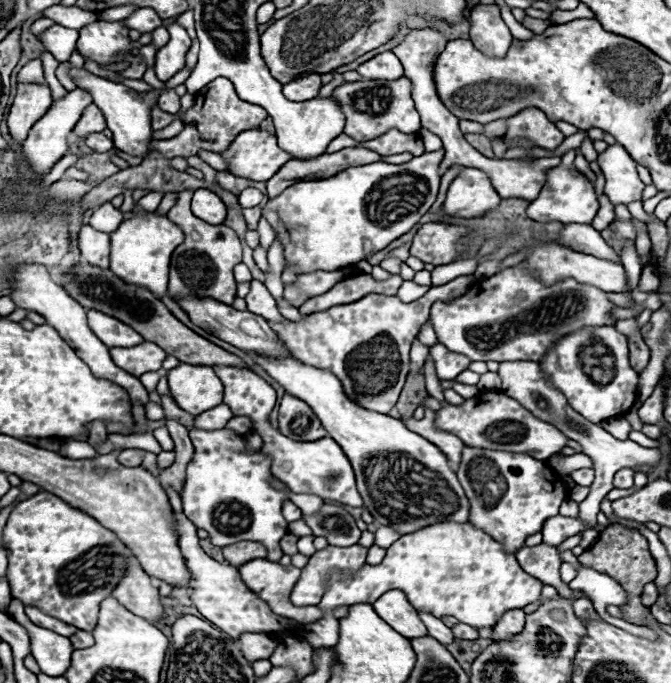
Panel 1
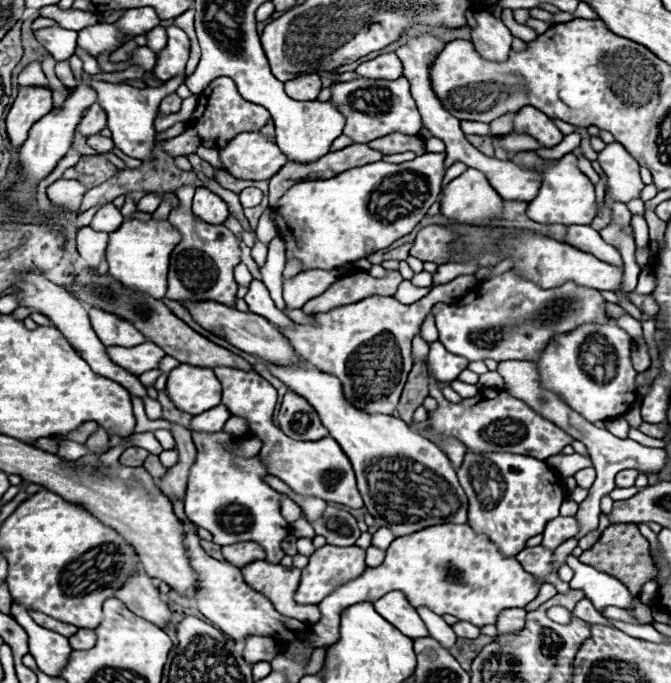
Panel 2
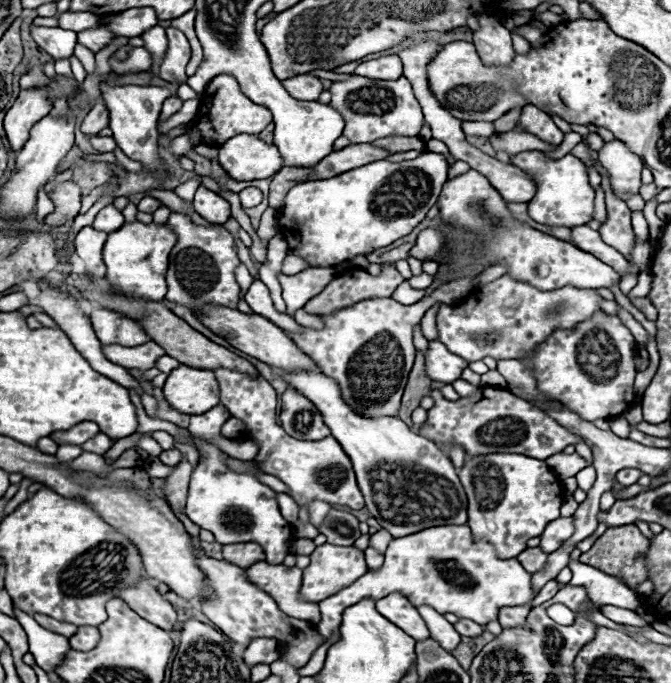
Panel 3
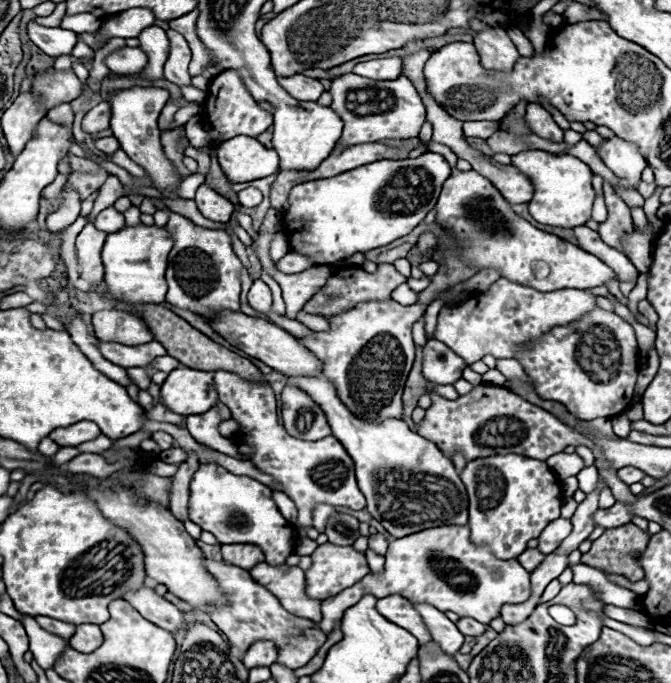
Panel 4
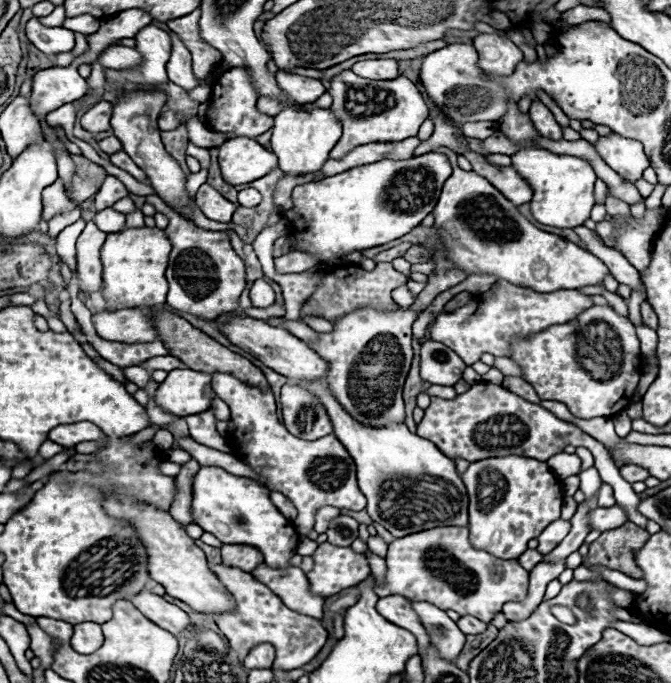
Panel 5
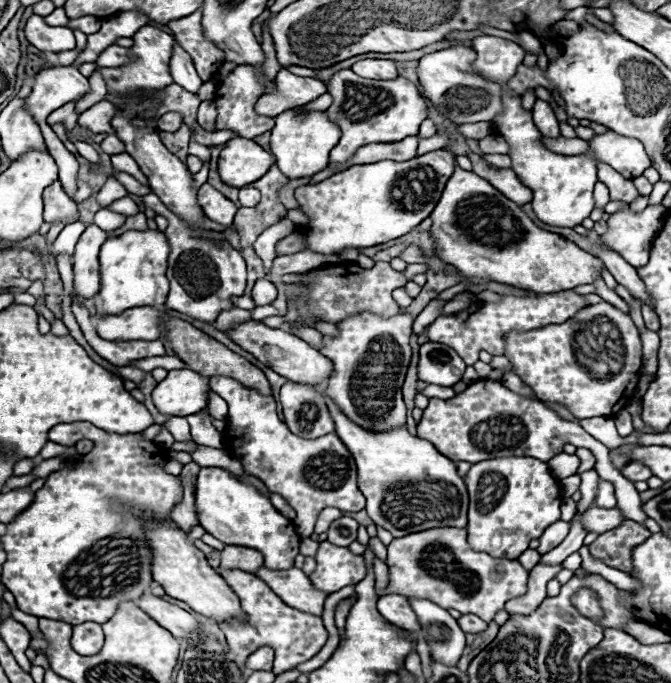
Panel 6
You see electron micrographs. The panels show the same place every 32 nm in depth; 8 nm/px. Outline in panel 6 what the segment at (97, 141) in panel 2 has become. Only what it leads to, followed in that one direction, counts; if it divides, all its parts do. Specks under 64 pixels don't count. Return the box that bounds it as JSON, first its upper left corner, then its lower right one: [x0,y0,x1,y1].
[100,134,124,154]

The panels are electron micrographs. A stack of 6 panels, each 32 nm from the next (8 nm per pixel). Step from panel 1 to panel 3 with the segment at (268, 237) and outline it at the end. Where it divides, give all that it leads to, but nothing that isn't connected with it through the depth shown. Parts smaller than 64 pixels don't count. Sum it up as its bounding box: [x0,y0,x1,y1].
[258,208,278,238]

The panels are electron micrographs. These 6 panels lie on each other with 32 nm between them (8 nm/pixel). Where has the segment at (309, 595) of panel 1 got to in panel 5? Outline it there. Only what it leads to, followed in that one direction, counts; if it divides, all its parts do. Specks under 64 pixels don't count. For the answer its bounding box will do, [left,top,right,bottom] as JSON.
[308,544,370,596]

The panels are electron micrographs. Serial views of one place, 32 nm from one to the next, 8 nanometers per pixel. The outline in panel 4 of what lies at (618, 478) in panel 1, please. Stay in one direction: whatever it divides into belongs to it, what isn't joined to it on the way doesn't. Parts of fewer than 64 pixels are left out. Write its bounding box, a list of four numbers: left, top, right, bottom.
[618,466,646,484]

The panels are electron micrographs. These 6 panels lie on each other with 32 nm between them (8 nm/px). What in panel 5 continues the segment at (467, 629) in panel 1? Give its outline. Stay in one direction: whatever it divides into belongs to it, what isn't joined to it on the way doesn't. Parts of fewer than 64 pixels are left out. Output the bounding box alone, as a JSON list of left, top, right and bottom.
[456,616,488,634]

